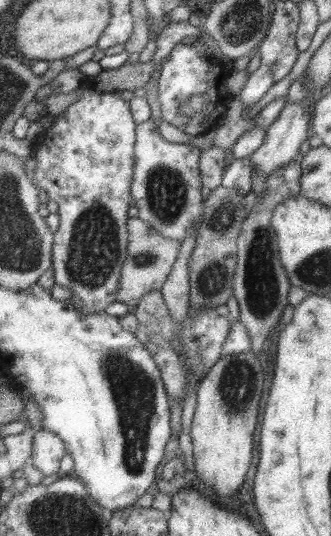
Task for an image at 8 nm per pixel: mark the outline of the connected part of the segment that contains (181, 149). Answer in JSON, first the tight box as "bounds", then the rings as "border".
{"bounds":[130,119,204,241],"border":[[[150,119],[135,124],[130,195],[138,208],[137,218],[166,239],[184,241],[188,233],[197,232],[202,221],[204,200],[200,195],[199,152],[192,143],[180,144],[164,140]]]}

